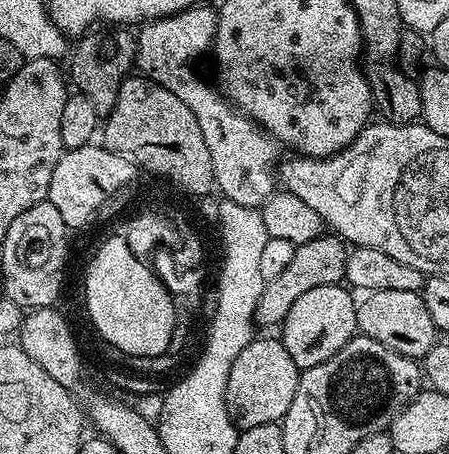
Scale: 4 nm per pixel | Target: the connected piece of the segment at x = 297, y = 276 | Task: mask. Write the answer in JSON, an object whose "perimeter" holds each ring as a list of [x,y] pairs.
{"perimeter":[[[323,235],[303,245],[294,246],[294,254],[288,262],[288,268],[282,274],[276,275],[276,279],[263,284],[260,303],[254,312],[255,322],[259,326],[281,326],[288,311],[292,311],[292,303],[296,303],[296,299],[300,299],[300,295],[305,295],[316,287],[343,284],[346,275],[347,252],[347,246],[337,235]]]}

